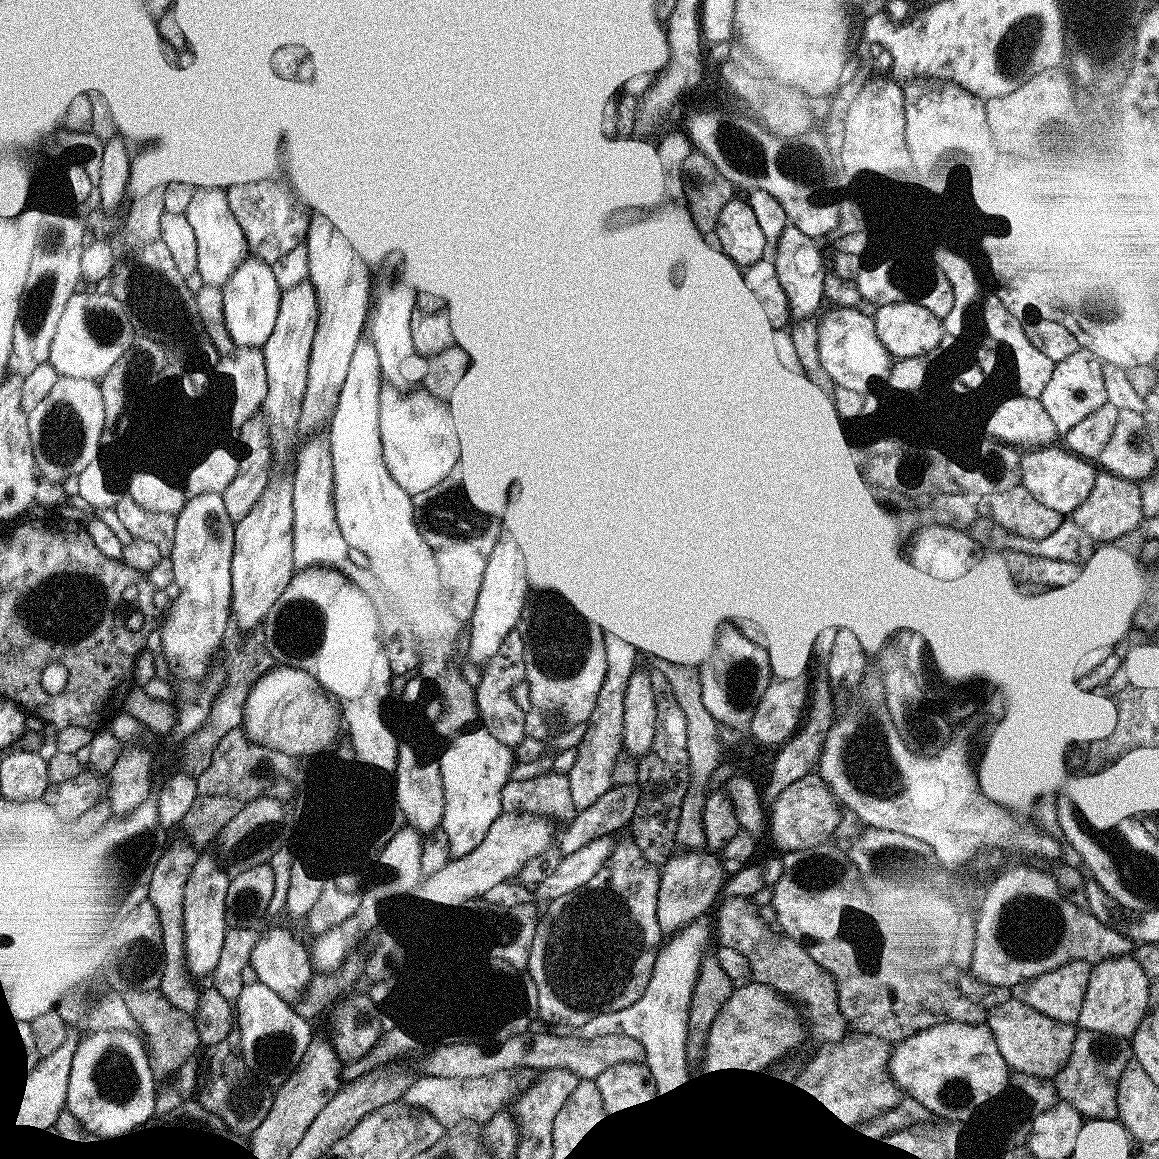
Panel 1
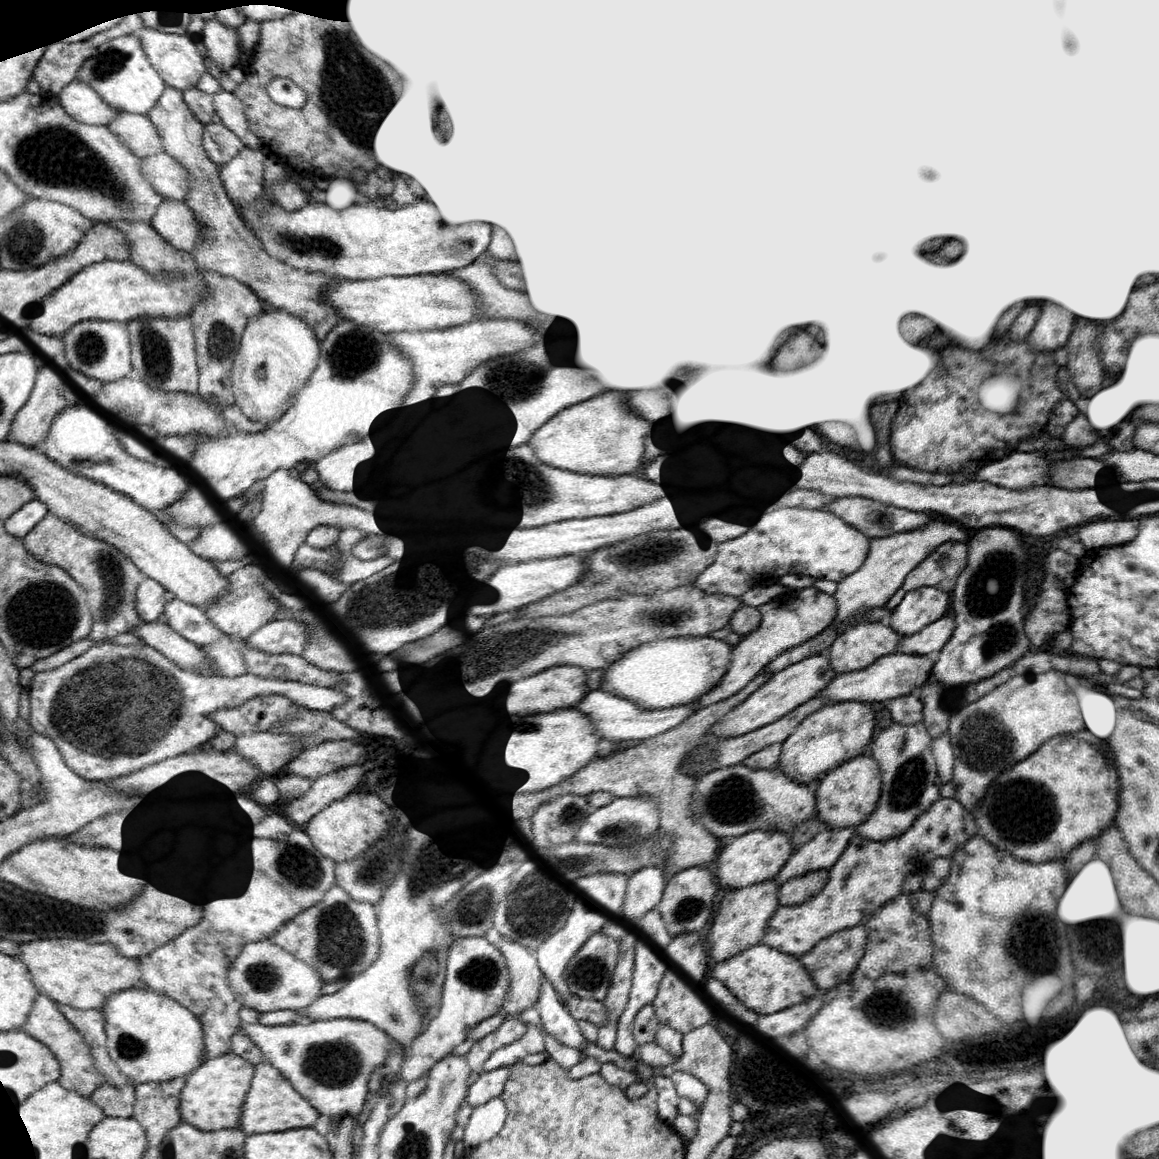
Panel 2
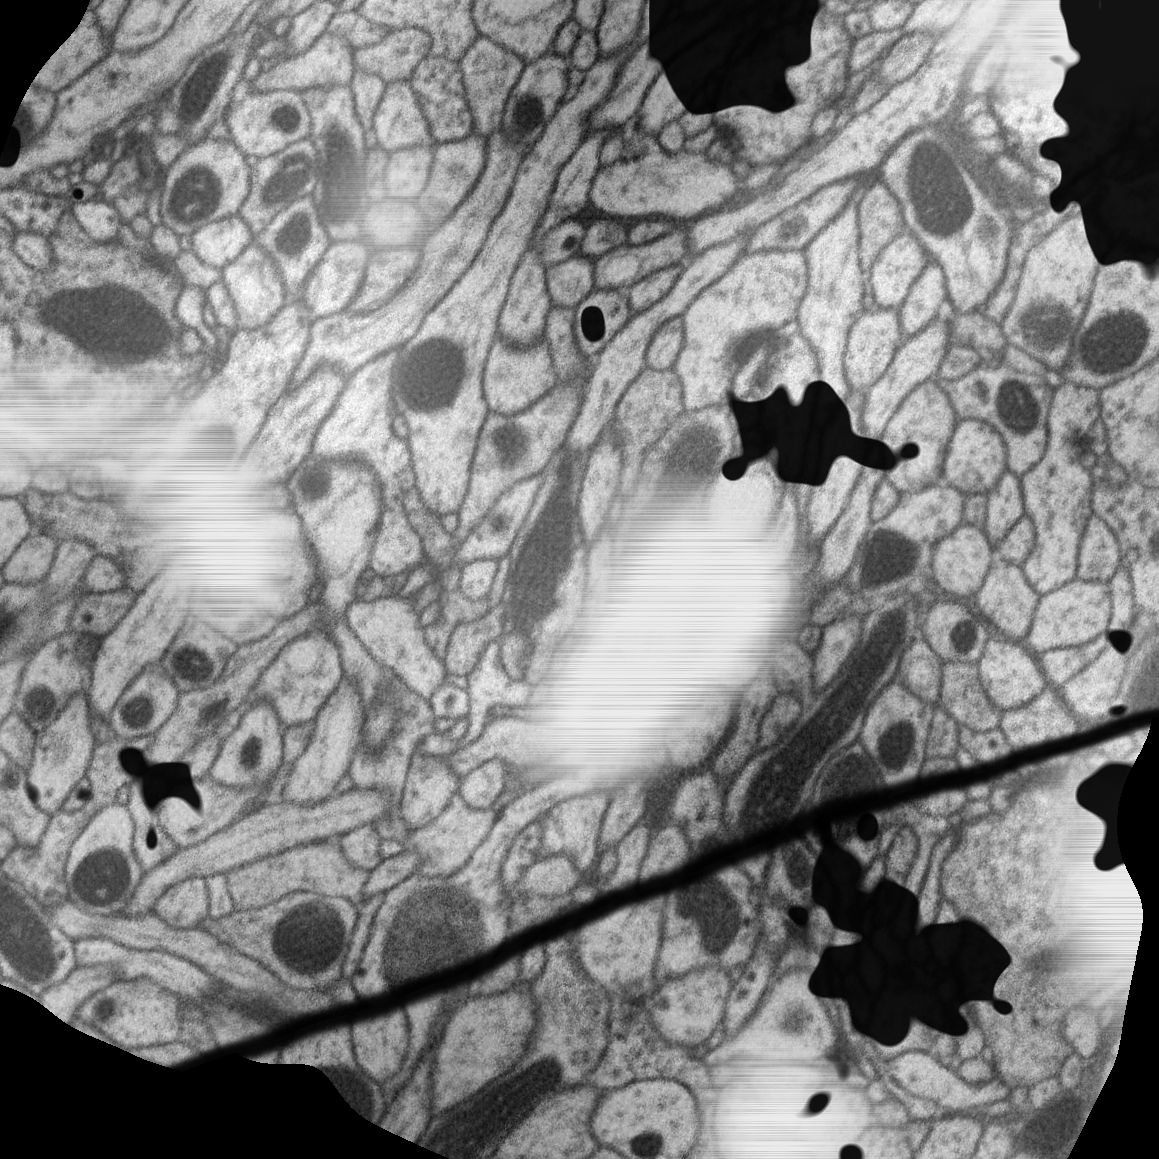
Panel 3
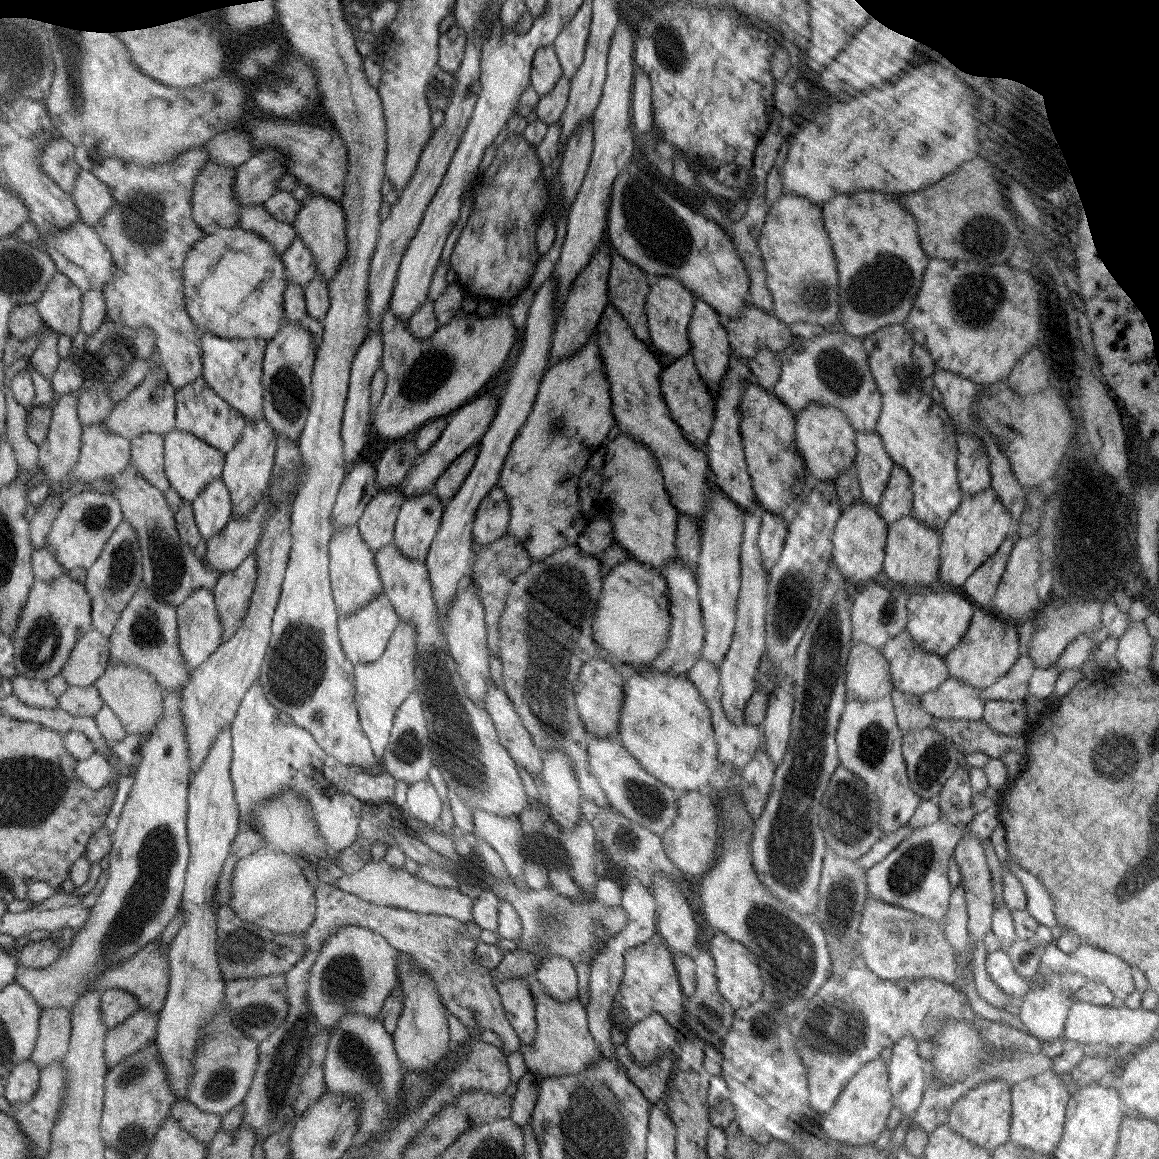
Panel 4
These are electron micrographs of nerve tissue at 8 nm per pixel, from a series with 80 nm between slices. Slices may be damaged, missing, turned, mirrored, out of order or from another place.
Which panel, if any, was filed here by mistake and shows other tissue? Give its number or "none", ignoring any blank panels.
none

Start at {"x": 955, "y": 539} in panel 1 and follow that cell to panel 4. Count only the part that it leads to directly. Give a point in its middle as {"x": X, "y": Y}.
{"x": 868, "y": 741}

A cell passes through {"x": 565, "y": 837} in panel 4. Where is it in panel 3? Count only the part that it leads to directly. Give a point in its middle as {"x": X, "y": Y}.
{"x": 518, "y": 744}

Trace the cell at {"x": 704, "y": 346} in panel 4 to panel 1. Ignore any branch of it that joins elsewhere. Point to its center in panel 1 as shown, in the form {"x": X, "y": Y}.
{"x": 769, "y": 212}

